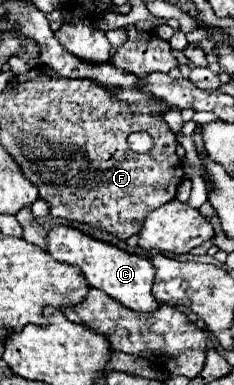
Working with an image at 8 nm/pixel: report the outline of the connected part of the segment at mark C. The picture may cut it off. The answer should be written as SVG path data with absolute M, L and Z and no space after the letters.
M62 224L50 226L46 234L46 246L54 260L78 266L90 286L106 292L108 296L122 302L124 306L138 312L152 312L158 308L158 300L152 296L154 268L148 258L138 256L138 254L128 254L110 242L92 238L90 234L84 234L78 228L62 226Z

